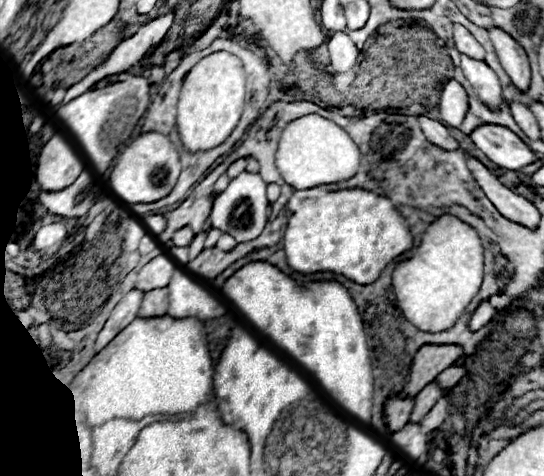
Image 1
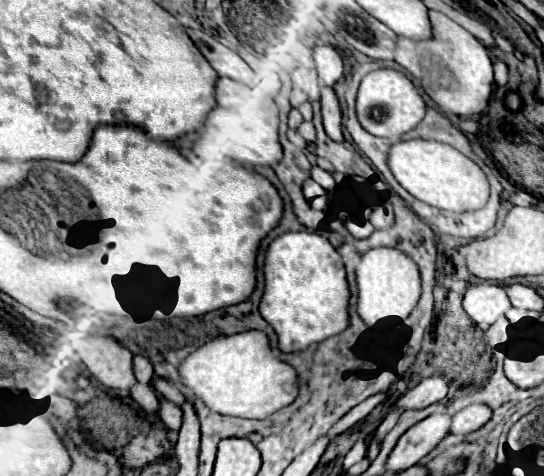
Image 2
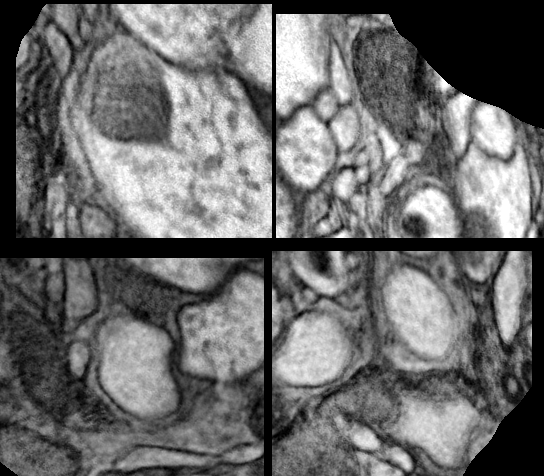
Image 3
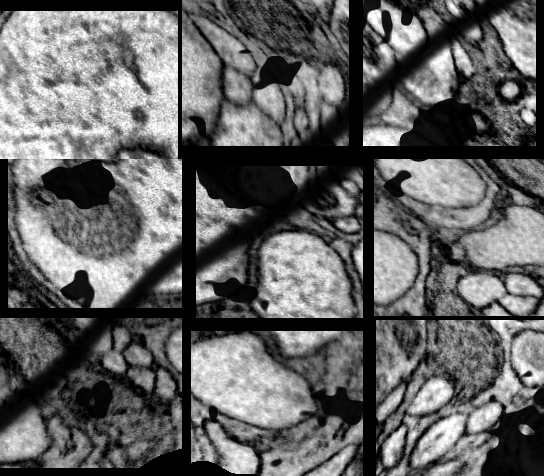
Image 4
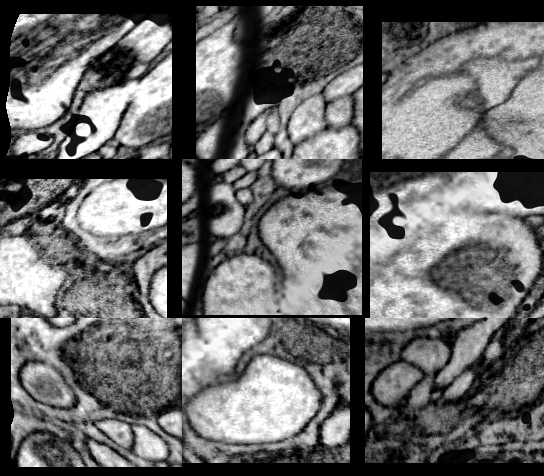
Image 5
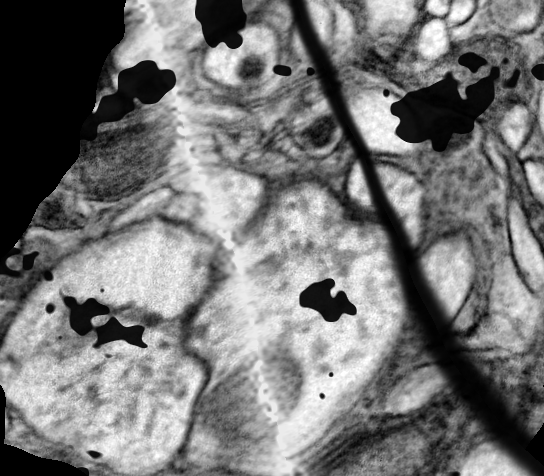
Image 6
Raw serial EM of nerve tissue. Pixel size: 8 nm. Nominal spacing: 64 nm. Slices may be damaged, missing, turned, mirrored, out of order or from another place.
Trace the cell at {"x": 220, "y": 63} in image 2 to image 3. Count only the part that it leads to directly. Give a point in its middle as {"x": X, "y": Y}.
{"x": 339, "y": 79}

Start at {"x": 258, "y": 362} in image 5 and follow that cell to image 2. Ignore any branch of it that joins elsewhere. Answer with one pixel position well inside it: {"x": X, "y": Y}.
{"x": 238, "y": 376}

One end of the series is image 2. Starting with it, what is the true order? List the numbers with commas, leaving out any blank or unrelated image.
2, 4, 6, 1, 3, 5

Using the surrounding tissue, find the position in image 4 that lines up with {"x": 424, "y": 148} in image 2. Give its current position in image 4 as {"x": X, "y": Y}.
{"x": 385, "y": 137}

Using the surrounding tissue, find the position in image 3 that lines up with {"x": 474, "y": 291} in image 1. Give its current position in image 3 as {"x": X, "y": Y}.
{"x": 99, "y": 377}

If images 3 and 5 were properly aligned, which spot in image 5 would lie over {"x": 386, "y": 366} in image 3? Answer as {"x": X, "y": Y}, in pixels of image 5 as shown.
{"x": 119, "y": 264}

